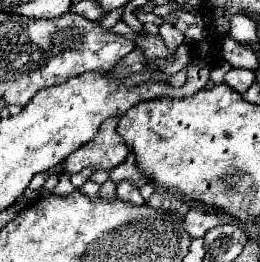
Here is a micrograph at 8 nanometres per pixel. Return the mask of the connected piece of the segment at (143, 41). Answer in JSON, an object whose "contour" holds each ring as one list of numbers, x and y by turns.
{"contour":[[138,34,136,48,142,48,148,60,156,60,156,58,168,58,168,56,172,56,170,50,166,48,166,44,162,42,160,36,142,36,142,34]]}

